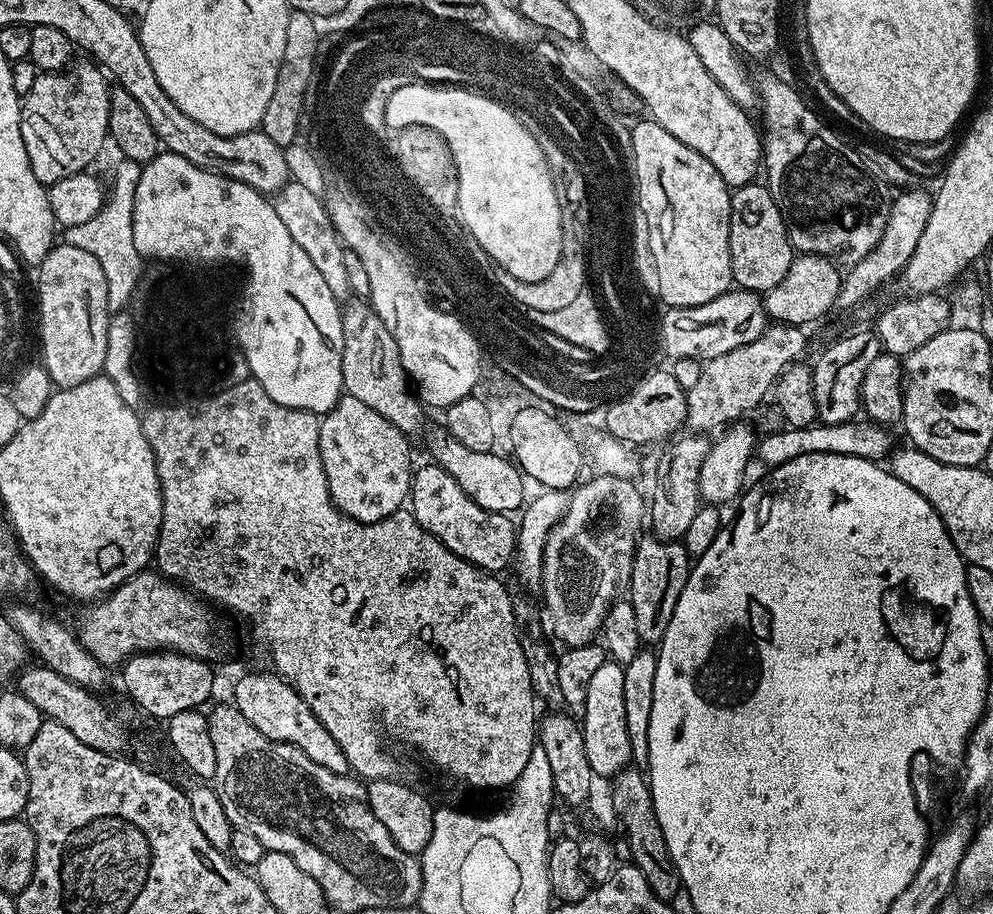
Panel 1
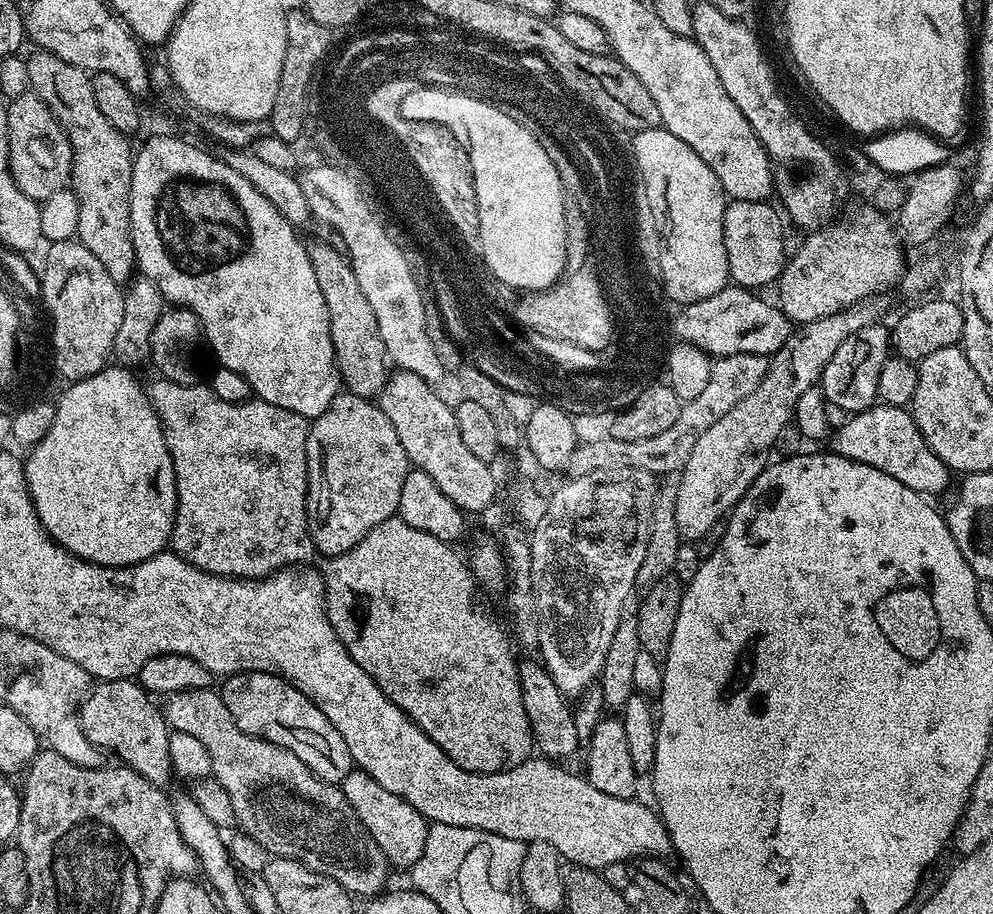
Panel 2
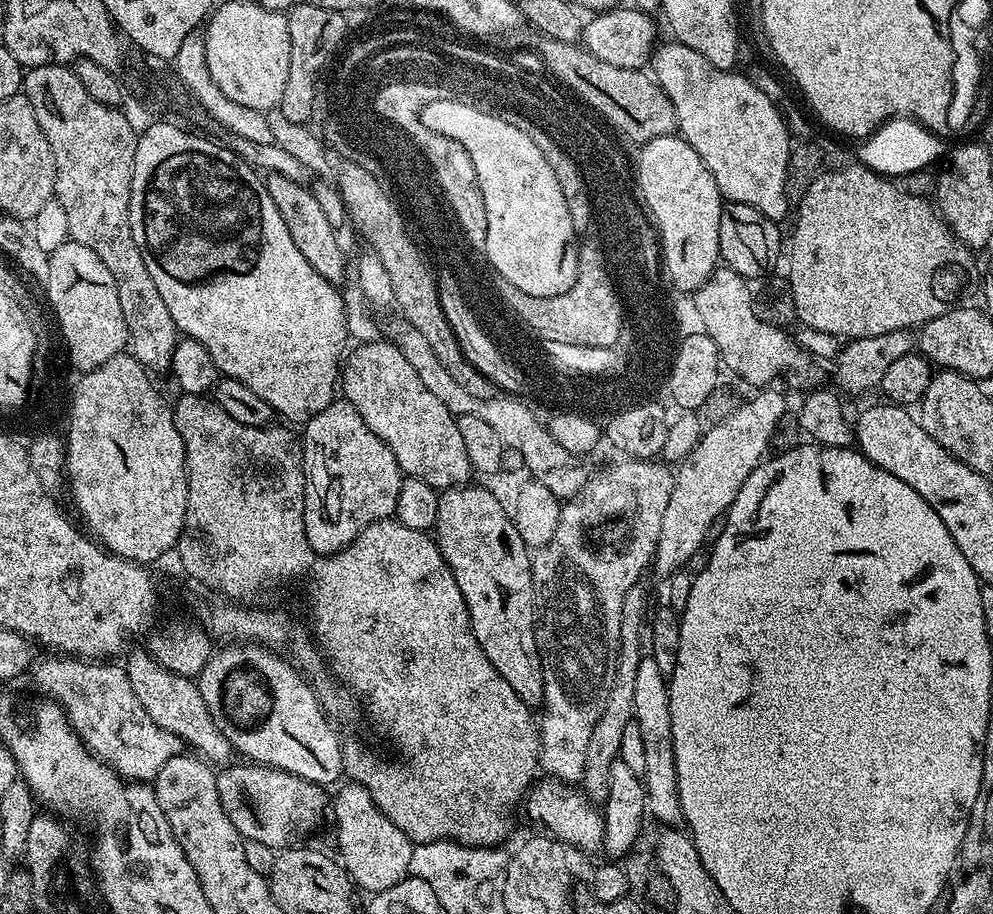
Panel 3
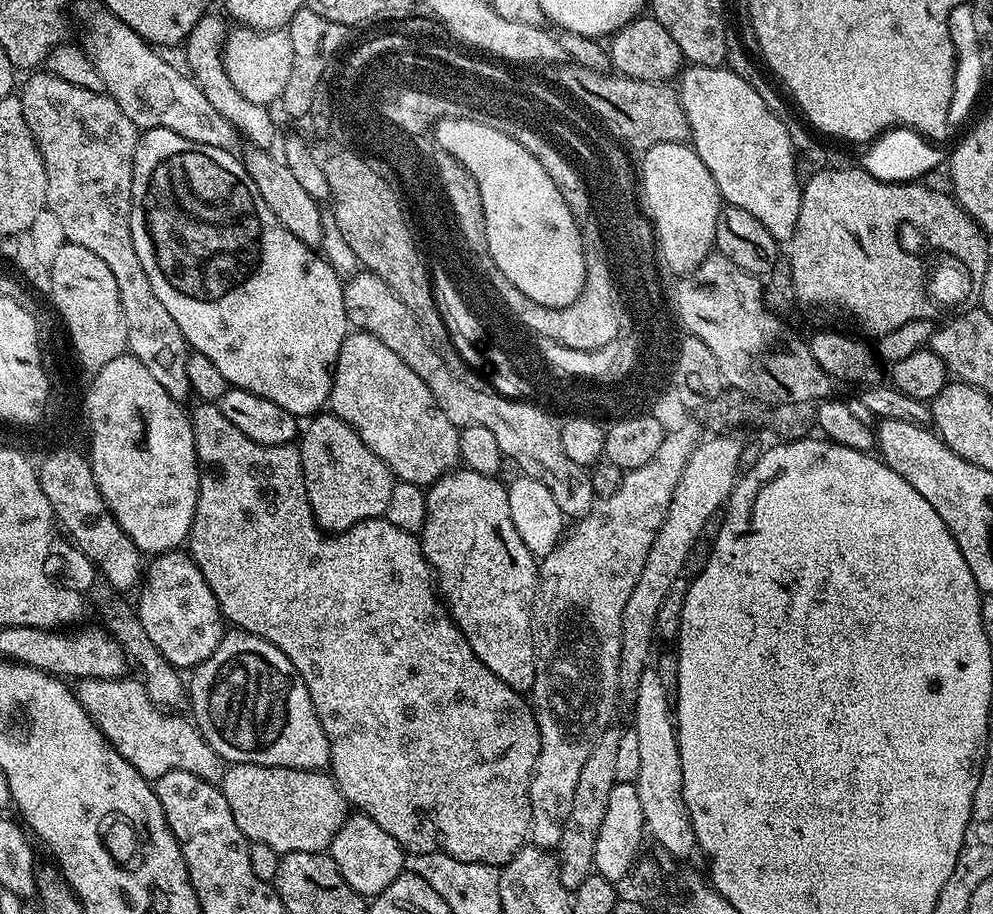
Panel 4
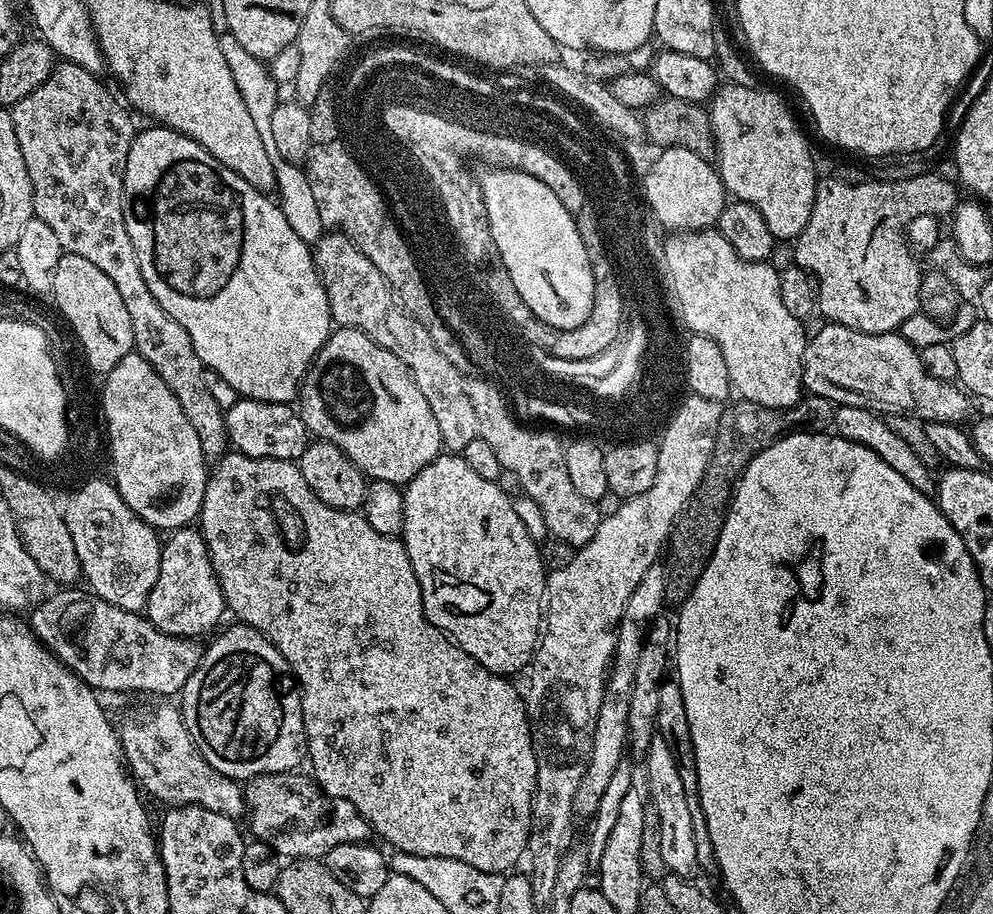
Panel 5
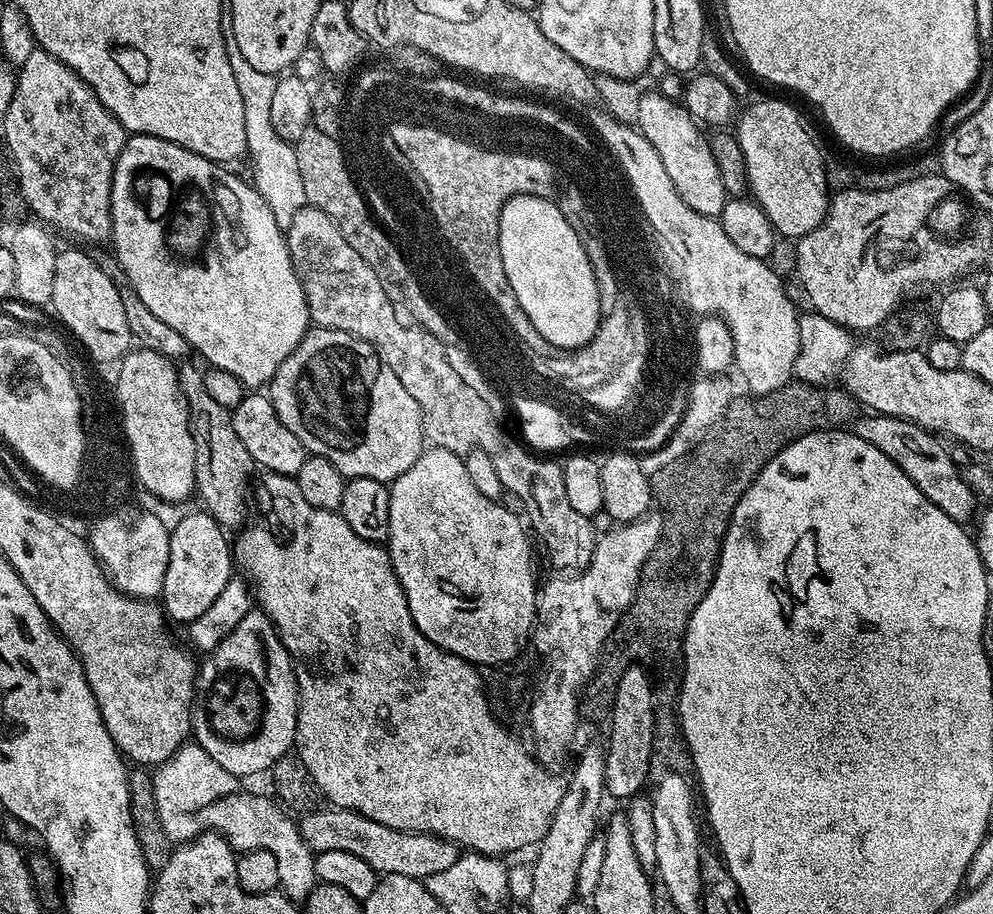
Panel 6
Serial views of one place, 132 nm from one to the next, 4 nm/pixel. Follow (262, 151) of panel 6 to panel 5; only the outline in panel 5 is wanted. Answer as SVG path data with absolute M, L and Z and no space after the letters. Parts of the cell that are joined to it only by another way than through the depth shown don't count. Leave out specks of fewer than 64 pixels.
M231 34L220 36L222 54L226 54L226 62L230 66L230 74L234 74L234 82L242 94L242 102L246 102L246 110L250 110L250 118L254 118L254 127L262 137L262 146L266 146L266 154L273 156L272 165L275 168L275 195L282 214L286 214L286 222L290 222L290 230L302 238L302 242L315 245L326 229L322 222L322 214L318 214L318 205L314 203L314 193L310 191L310 182L306 178L303 167L286 162L278 156L278 146L274 146L274 134L270 130L270 122L274 118L274 110L278 103L277 83L272 79L272 73L266 67L265 61L258 59L250 50L245 50L242 42Z

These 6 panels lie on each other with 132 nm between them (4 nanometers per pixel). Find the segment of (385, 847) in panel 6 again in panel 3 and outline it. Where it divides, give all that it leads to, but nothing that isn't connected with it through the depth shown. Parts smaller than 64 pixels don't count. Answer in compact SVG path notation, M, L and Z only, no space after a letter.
M255 762L229 763L216 772L218 798L226 818L234 822L234 830L245 840L263 842L265 846L280 850L289 843L295 832L308 832L316 828L326 816L325 789L281 768L270 768Z

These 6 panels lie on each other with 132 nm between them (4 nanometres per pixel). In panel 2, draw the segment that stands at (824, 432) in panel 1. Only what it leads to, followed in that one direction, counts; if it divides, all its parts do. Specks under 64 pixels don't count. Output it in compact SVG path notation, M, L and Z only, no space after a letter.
M877 402L864 412L849 415L845 420L848 421L837 432L835 429L830 440L831 451L836 455L874 466L882 470L882 474L898 478L898 482L921 494L940 492L947 486L950 470L942 458L930 450L907 407L896 408L892 404Z

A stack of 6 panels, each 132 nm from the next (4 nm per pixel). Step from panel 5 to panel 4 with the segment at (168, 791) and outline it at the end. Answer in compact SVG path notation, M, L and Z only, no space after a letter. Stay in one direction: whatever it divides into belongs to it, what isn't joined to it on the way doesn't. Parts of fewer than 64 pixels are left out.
M128 679L81 680L74 688L78 702L88 711L92 723L108 739L112 749L122 754L122 758L149 782L155 782L162 774L170 774L170 770L186 770L219 785L224 779L226 761L204 741L195 723L161 708L146 694L139 679Z

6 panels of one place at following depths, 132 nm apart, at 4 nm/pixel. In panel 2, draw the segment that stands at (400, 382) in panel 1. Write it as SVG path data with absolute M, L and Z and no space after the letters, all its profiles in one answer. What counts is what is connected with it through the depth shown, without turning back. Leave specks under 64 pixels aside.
M320 240L307 245L310 266L314 266L314 278L322 290L322 298L326 298L340 383L354 394L376 398L388 381L390 361L384 350L382 334L378 334L378 318L374 318L374 309L366 299L358 277L354 275L352 262L339 247L336 248L331 248Z

